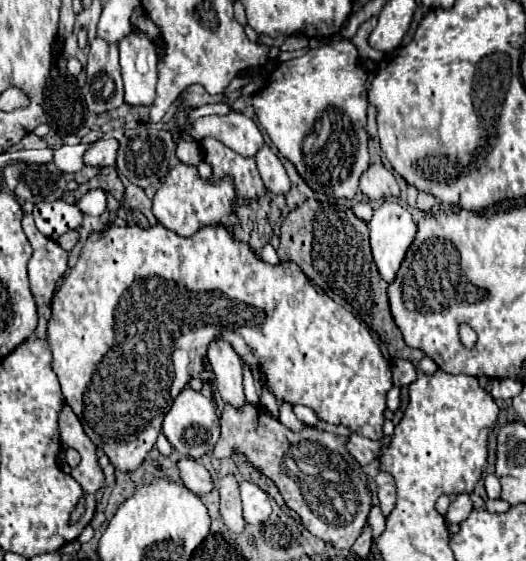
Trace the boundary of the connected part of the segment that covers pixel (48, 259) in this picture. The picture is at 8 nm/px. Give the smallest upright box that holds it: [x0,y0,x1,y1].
[23,214,69,306]

